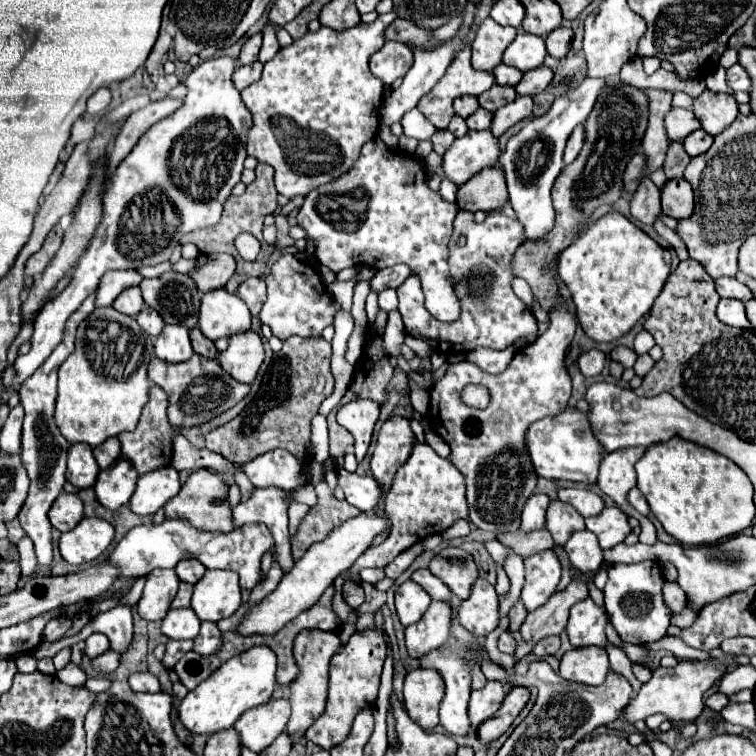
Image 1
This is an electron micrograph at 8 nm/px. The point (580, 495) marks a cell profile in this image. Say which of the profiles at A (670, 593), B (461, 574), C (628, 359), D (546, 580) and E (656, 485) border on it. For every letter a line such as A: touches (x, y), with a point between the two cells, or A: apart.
A: apart
B: apart
C: apart
D: apart
E: apart

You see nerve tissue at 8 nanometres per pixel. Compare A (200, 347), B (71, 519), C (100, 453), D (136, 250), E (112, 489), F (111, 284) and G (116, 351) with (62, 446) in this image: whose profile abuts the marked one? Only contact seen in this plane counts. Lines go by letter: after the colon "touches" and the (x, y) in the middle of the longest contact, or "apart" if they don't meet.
A: apart
B: touches (50, 507)
C: apart
D: touches (57, 344)
E: apart
F: touches (93, 300)
G: touches (57, 380)

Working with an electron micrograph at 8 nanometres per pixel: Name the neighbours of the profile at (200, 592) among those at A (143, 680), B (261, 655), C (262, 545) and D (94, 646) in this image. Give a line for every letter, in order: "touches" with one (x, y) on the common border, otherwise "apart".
A: apart
B: apart
C: touches (229, 570)
D: apart

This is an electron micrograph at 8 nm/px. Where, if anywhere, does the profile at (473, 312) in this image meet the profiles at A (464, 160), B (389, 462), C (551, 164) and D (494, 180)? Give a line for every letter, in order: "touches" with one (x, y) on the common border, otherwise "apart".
A: apart
B: apart
C: touches (521, 227)
D: touches (466, 210)

